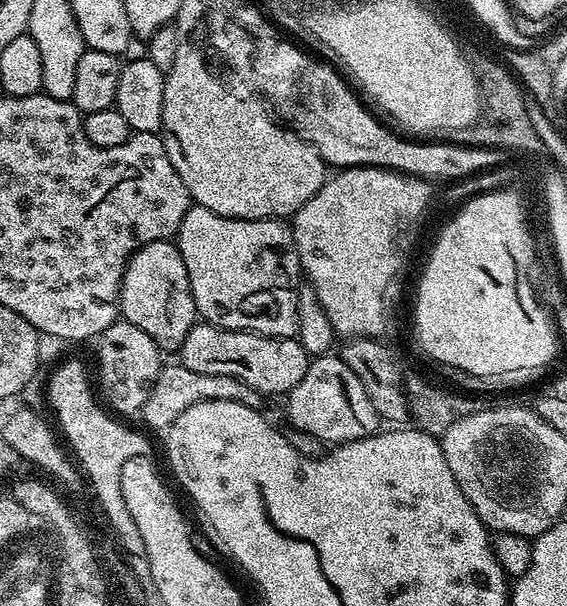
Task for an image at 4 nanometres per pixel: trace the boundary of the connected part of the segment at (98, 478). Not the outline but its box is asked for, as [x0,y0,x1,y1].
[49,362,150,553]

